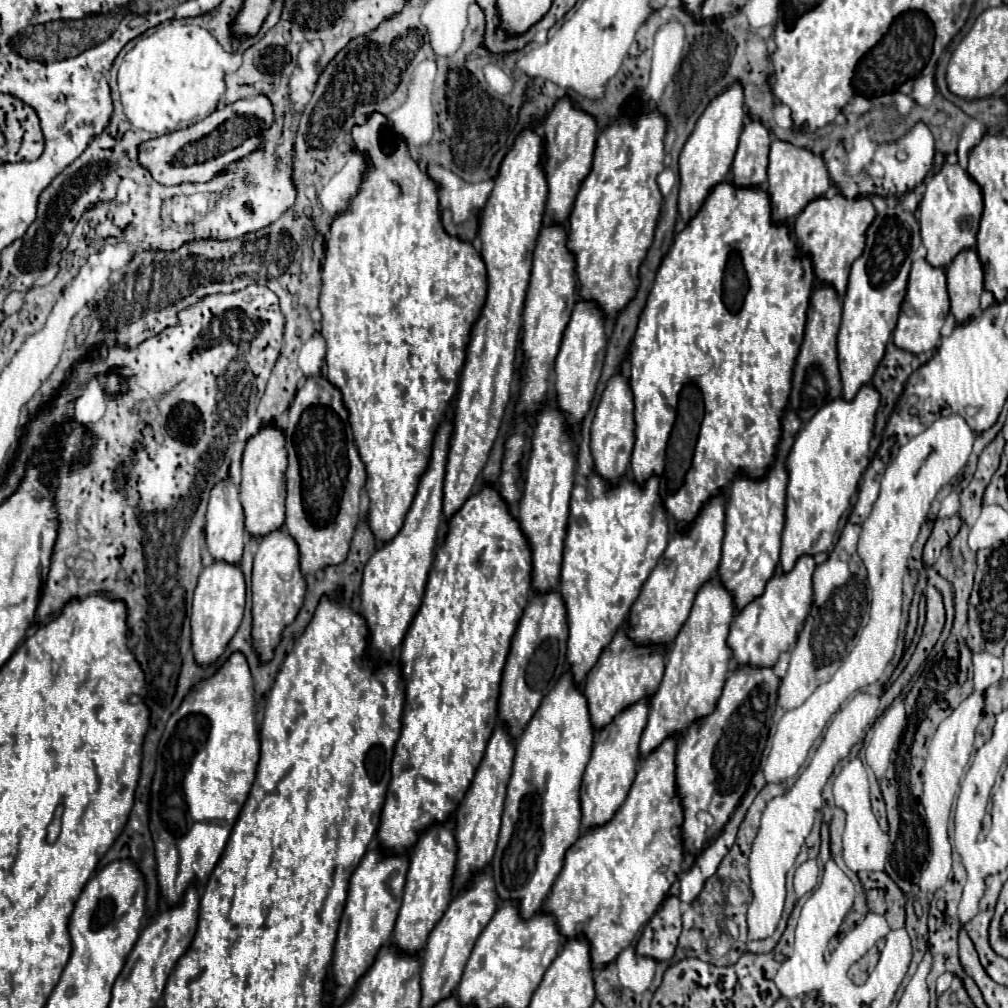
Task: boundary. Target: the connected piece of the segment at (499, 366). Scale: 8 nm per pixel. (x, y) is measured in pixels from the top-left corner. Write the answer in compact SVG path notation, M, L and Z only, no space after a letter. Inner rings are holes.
M535 130L521 132L513 150L505 156L495 188L485 204L479 238L481 258L487 266L487 302L473 326L467 360L461 372L459 394L451 416L453 432L449 440L445 482L443 482L443 514L449 520L461 510L463 502L473 494L481 470L487 464L493 442L503 424L507 402L511 400L511 384L515 376L515 352L521 330L523 300L529 286L533 250L541 232L545 214L547 180L541 168L541 138Z

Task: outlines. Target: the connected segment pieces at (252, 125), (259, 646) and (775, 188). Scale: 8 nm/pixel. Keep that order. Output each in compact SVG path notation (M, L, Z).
M259 94L255 98L237 100L223 110L215 110L201 122L149 140L139 148L139 162L149 168L151 176L165 186L183 182L209 182L229 164L263 148L263 130L275 122L273 102Z
M283 528L267 534L259 542L259 550L255 554L253 564L251 592L253 592L251 636L255 638L255 650L259 650L259 658L267 662L267 658L275 654L275 642L283 638L283 630L297 618L305 596L305 578L299 570L299 550L295 540Z
M779 140L771 142L767 176L769 176L767 192L771 198L771 216L775 224L785 224L789 220L795 220L799 216L799 210L803 210L803 206L807 206L811 198L825 198L831 186L821 156L815 156L805 148L797 148Z

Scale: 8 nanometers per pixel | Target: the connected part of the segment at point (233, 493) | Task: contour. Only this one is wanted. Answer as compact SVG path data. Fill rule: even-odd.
M231 480L219 482L211 490L207 508L207 550L217 562L241 562L245 546L243 508L239 502L237 486Z

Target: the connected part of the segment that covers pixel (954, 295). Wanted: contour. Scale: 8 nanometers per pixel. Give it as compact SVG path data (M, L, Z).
M975 250L961 252L947 268L947 290L951 300L951 314L955 324L967 322L979 308L979 298L983 292L983 266Z

